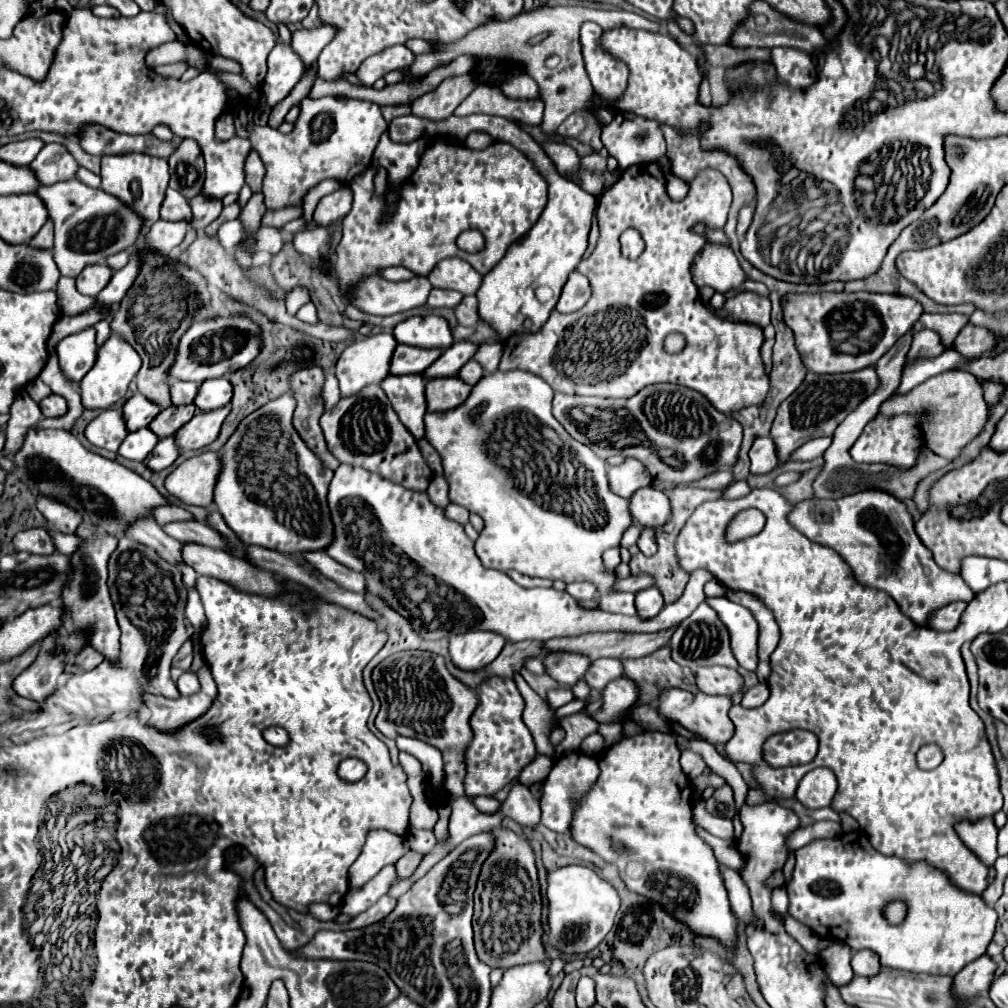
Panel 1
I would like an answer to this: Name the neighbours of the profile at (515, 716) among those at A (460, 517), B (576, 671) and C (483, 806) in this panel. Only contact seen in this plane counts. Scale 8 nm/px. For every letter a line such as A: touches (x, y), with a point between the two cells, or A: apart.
A: apart
B: apart
C: touches (484, 795)

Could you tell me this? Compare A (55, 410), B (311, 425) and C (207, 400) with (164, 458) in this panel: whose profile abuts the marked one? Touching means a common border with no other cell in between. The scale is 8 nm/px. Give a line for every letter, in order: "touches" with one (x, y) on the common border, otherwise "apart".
A: apart
B: apart
C: apart

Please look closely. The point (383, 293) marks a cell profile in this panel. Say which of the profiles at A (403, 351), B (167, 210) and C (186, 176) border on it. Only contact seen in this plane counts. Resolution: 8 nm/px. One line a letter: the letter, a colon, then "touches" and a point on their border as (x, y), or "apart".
A: apart
B: apart
C: apart

